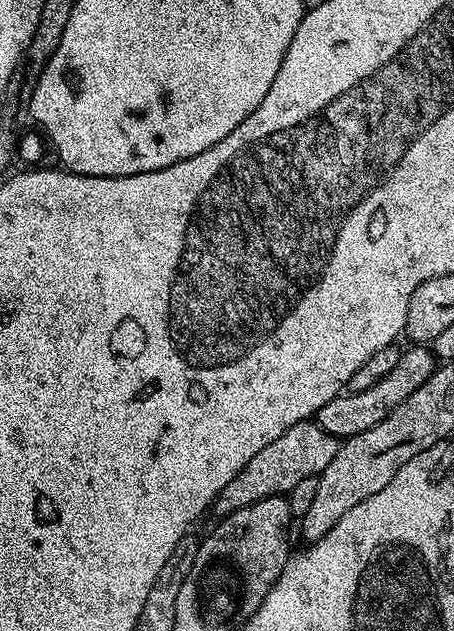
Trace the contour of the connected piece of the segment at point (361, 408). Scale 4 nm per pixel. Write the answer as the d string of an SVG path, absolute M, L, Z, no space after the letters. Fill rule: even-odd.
M408 346L403 352L401 361L397 361L397 365L387 376L381 377L377 385L364 389L362 393L352 391L341 393L333 397L333 401L321 405L321 409L317 412L319 427L340 441L353 437L357 433L365 433L365 429L373 429L373 425L385 421L385 417L389 417L389 413L393 413L393 409L397 409L397 405L401 405L401 401L405 401L409 393L421 389L421 385L429 381L429 377L436 369L437 356L430 346Z

